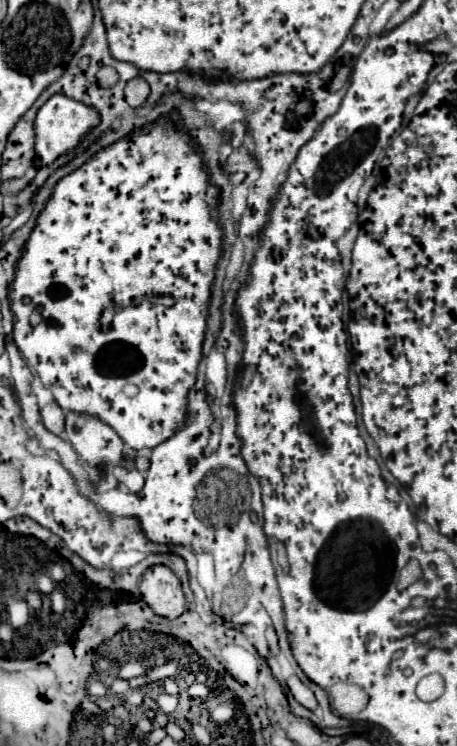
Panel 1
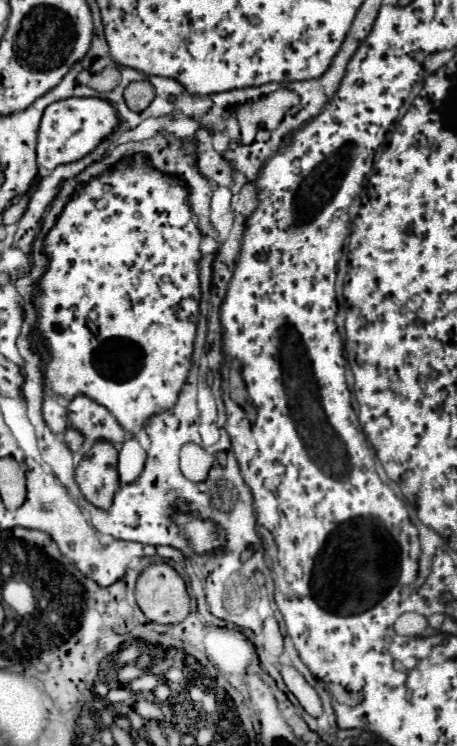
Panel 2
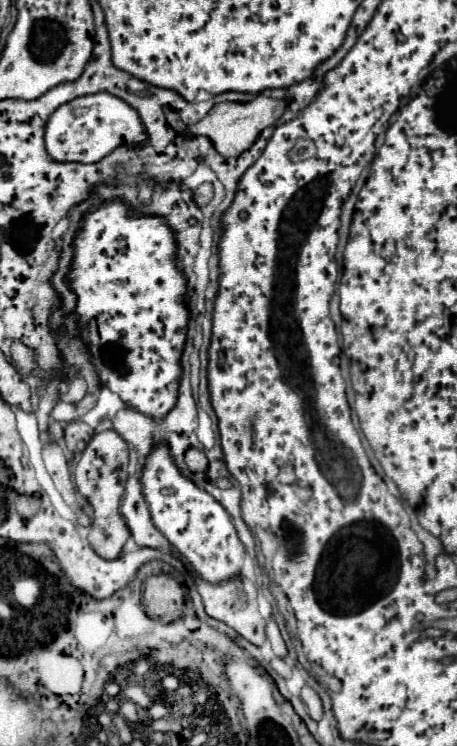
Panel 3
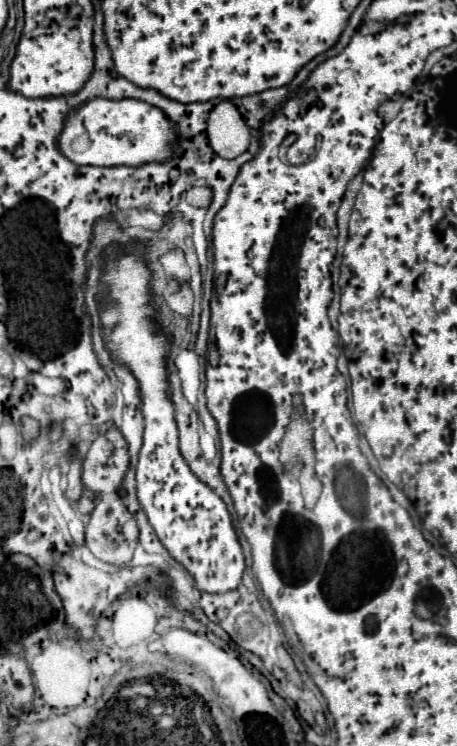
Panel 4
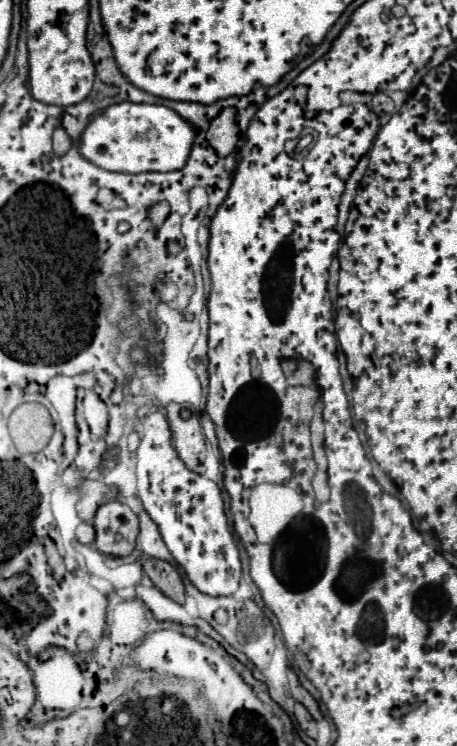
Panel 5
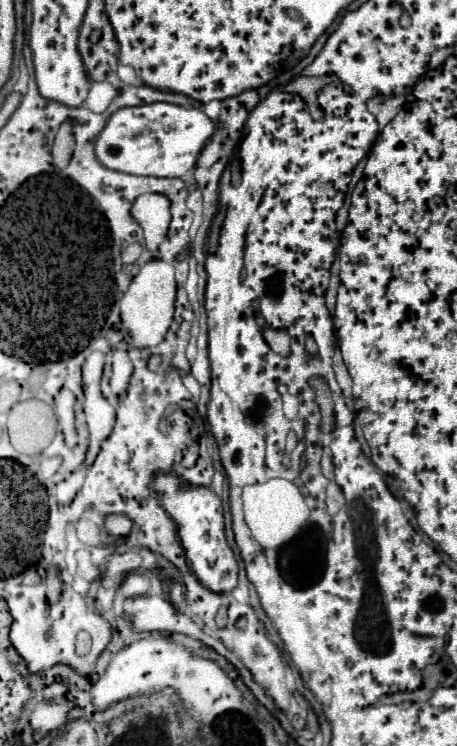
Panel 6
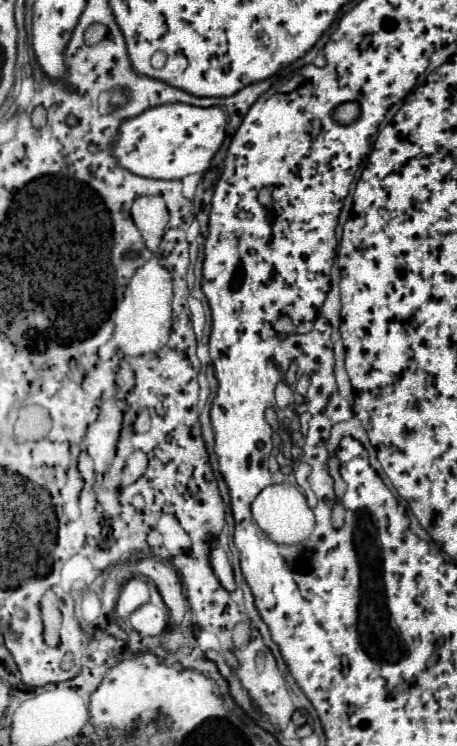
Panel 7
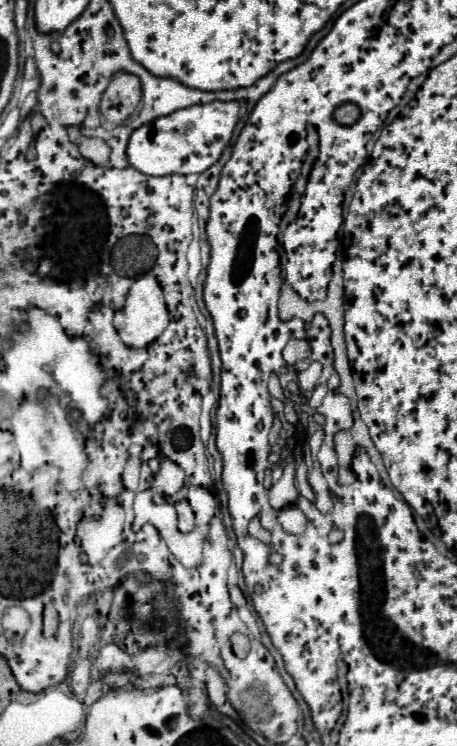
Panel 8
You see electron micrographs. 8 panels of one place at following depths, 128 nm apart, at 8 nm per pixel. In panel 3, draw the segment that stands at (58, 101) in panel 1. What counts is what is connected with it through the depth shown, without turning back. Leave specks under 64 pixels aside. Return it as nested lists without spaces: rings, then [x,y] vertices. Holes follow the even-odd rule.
[[[98,92],[62,104],[46,124],[46,148],[58,162],[92,164],[108,156],[118,146],[142,146],[148,140],[140,114],[118,96]]]

